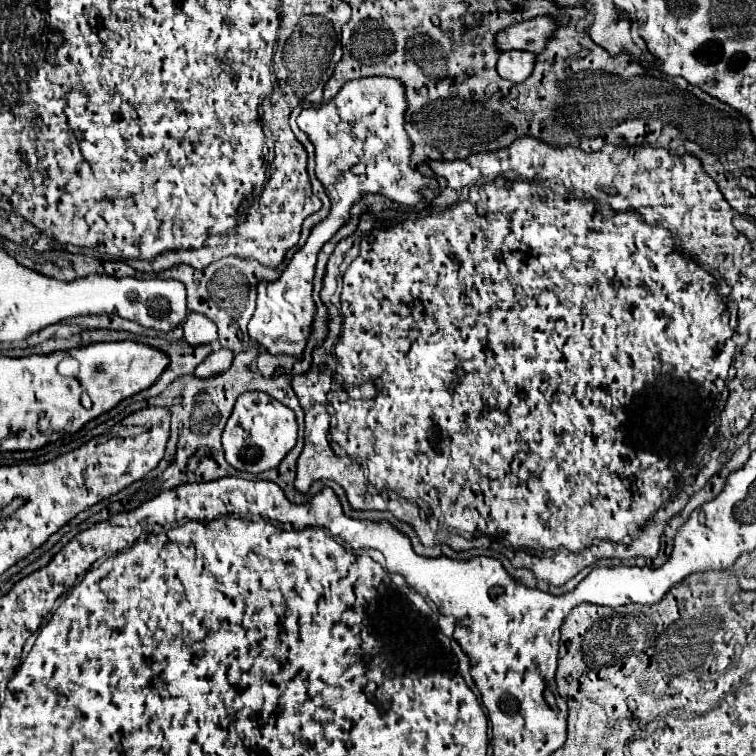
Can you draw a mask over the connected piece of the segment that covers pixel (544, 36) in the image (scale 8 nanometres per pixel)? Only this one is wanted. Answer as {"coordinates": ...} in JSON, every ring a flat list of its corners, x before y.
{"coordinates":[[534,17,530,21,510,25,508,29,496,33,496,49,498,51,518,49,536,55,540,53,540,49,544,49,544,41,548,41,554,29,556,25,550,17]]}

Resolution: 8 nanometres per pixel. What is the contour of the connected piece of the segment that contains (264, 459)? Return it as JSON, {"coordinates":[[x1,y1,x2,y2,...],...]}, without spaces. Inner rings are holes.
{"coordinates":[[246,391,236,399,234,411,222,433,226,461,234,469,248,473,262,473,278,467,286,453,296,445,296,429,296,417,292,409,288,409,268,393]]}

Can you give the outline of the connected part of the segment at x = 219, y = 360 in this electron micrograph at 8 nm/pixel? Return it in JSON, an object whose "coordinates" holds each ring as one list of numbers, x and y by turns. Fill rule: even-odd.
{"coordinates":[[220,349,220,351,214,351,210,353,194,371,194,375,198,377,212,377,212,375,218,375,222,371,226,371,230,365,232,365,232,351,228,349]]}

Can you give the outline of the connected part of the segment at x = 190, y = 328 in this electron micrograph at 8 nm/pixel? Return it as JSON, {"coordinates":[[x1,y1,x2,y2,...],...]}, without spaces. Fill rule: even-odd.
{"coordinates":[[190,313,184,321,184,339,190,345,204,345,216,341,216,325,202,313]]}

